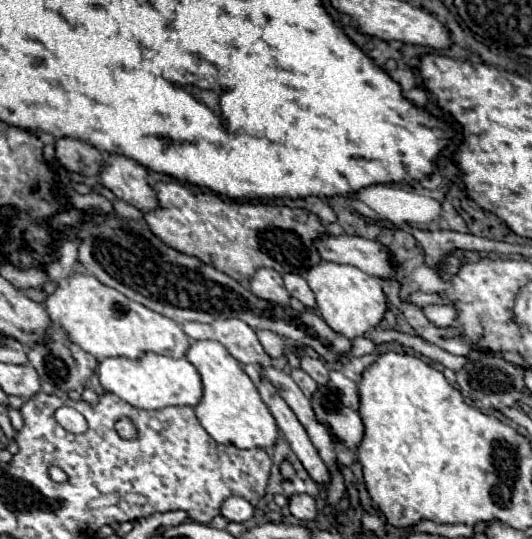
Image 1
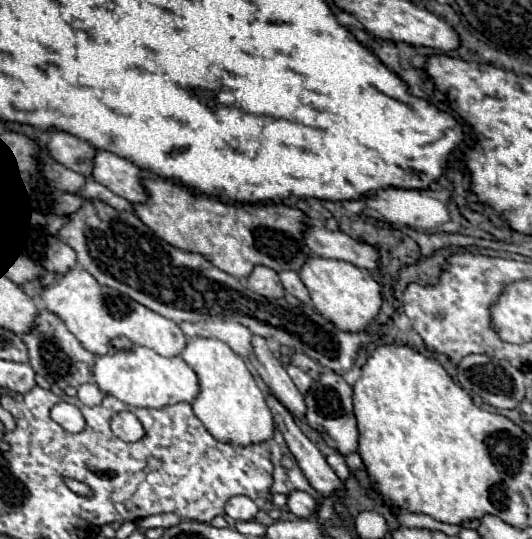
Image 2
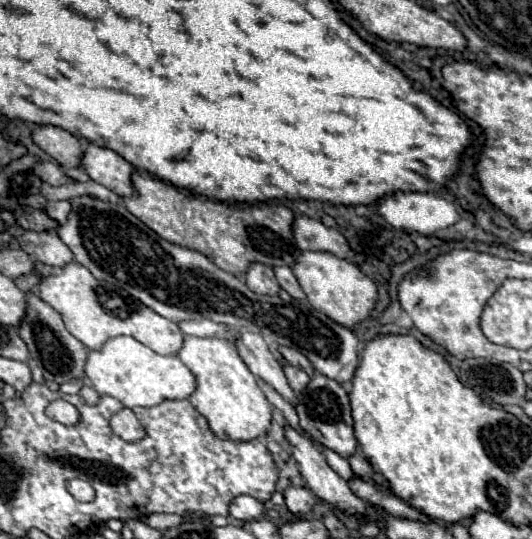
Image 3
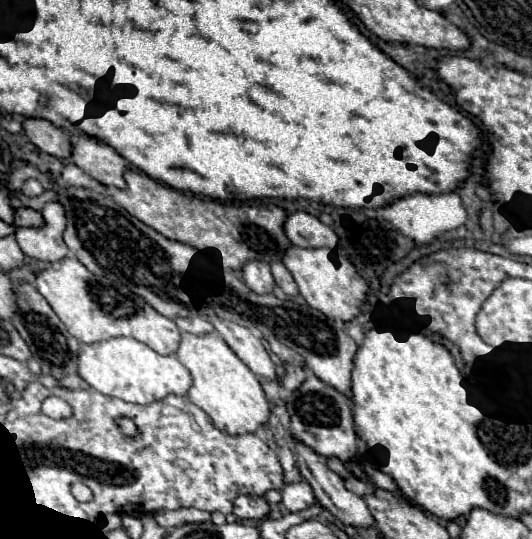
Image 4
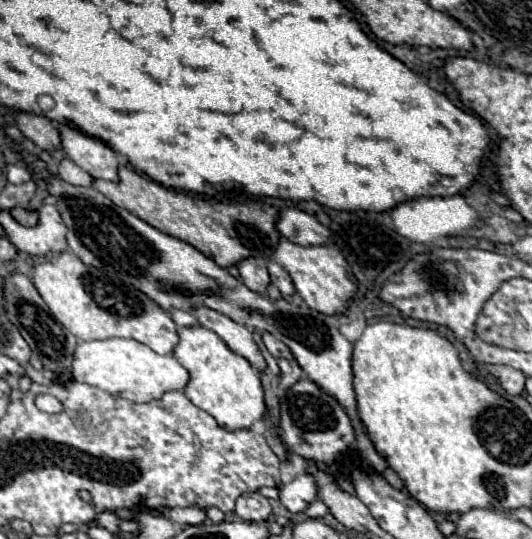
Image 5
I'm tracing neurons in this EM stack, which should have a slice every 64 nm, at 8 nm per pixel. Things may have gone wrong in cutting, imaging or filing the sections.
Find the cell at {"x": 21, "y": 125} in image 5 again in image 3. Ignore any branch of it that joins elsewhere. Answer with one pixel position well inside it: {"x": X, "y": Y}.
{"x": 67, "y": 150}

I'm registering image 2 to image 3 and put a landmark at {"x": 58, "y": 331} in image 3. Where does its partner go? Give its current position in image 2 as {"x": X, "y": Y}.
{"x": 58, "y": 331}

